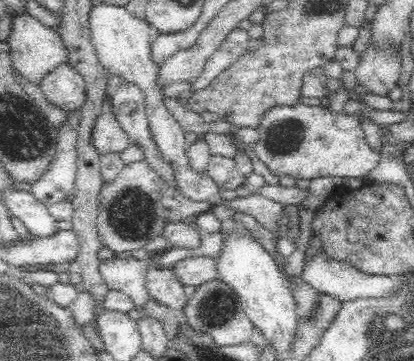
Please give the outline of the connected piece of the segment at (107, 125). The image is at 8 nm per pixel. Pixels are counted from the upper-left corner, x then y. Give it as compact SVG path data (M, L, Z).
M106 98L103 101L101 116L97 119L93 132L93 144L100 154L120 154L121 151L125 151L125 148L131 145L131 142L129 136L115 120L110 101Z

